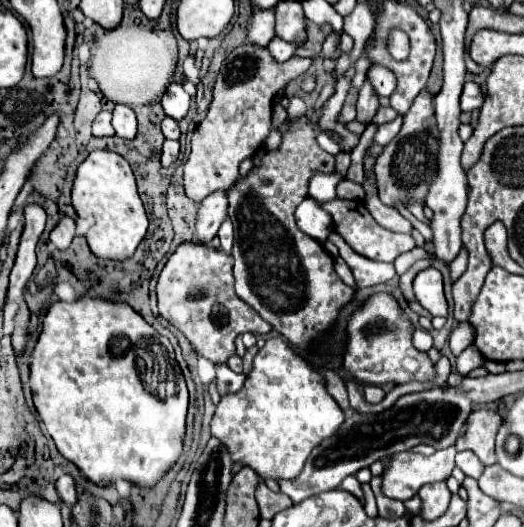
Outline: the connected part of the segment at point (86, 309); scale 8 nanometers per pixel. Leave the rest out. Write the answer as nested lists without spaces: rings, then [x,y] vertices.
[[[82,298],[74,304],[54,302],[44,316],[42,334],[34,346],[32,362],[30,362],[34,406],[48,434],[52,436],[58,452],[66,460],[76,464],[80,472],[98,486],[110,486],[122,478],[140,488],[152,488],[170,472],[170,468],[182,454],[184,434],[186,434],[186,408],[188,408],[186,380],[180,378],[180,394],[176,394],[178,386],[176,386],[176,372],[172,362],[176,358],[168,358],[164,348],[150,350],[150,352],[142,350],[138,358],[142,362],[138,368],[140,378],[144,382],[142,386],[136,374],[136,348],[138,344],[150,342],[150,340],[158,342],[160,346],[172,346],[168,338],[160,336],[130,306]]]

